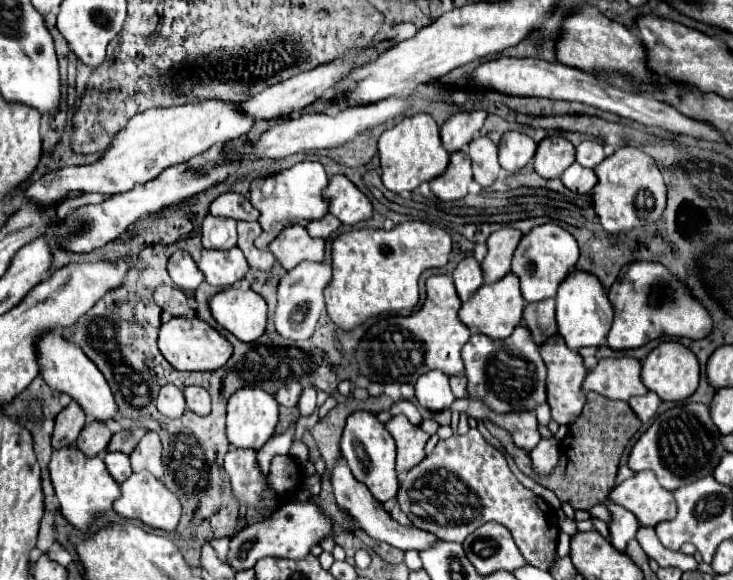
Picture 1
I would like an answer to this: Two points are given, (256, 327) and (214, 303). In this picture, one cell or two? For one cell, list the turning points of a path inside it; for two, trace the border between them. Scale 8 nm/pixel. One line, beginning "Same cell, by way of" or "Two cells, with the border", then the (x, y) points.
Same cell, by way of (236, 308)

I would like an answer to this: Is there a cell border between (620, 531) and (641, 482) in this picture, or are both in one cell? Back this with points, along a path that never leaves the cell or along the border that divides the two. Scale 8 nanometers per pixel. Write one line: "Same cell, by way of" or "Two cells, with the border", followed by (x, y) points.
Two cells, with the border (609, 498), (614, 503), (624, 506), (625, 508), (627, 508), (627, 510), (630, 510), (633, 514), (635, 514), (640, 526)

